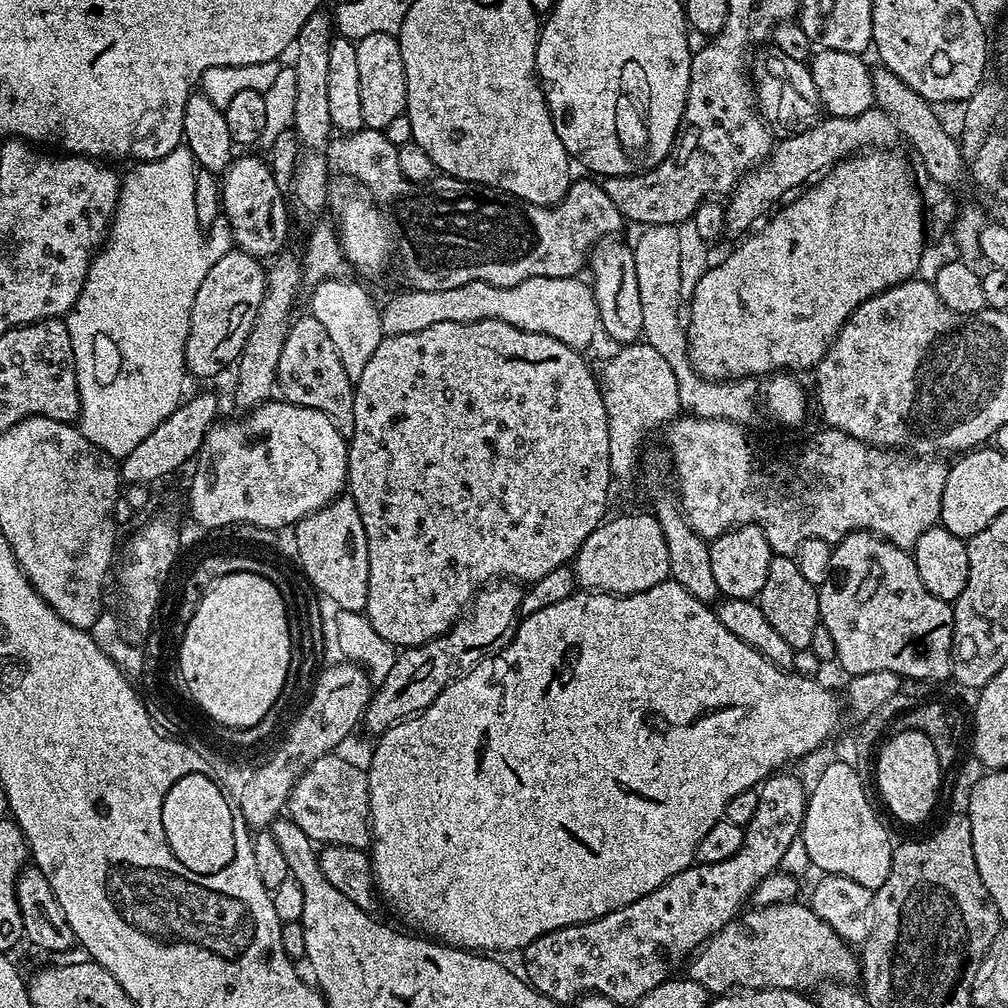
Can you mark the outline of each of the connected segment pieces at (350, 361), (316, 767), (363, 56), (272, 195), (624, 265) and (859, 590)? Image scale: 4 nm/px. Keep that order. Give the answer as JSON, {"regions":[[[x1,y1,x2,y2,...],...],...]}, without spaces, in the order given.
{"regions":[[[348,278,324,280,313,285,311,292,311,315,318,318,318,322,322,323,327,334,333,339,334,348,338,350,347,376,355,382,384,337,379,305,375,304,360,285,348,281]],[[341,754,318,758,300,776,288,799,287,815,317,845,350,846,367,849,372,842,372,815,368,773]],[[369,34,367,38,355,41,355,46,364,127,388,130,399,116,401,119,405,115,408,107,406,66,402,66,399,39,393,34]],[[237,155,222,174,220,199,223,215,229,220,232,239,239,251,257,258,272,258,285,247,290,204,286,199,285,189,278,186,272,173,272,165,267,159]],[[605,238,592,249,586,265,592,271,590,283,598,306,600,328,616,344,633,344,643,337,642,302,638,298,638,274,634,274,634,254,629,245,624,245,620,238]],[[852,532,849,536,843,536,835,545,836,548,829,558,828,564,832,569,828,572,828,577,824,580,824,585,819,585,818,606,820,607,820,623,826,626,826,630,830,630,830,635,834,638,834,650,836,651,835,663,840,664,840,668,844,672,848,672,849,677,858,674,870,674,874,670,890,670,894,674,898,674,901,678,908,676,912,680,948,680,952,674,952,635,954,634,954,626,952,625,952,604,942,598,934,598,934,594,930,594,930,590,926,590,926,586,922,586,922,578,918,578,918,566,916,565,913,553,911,551,894,546,888,540,876,536,873,532]]]}

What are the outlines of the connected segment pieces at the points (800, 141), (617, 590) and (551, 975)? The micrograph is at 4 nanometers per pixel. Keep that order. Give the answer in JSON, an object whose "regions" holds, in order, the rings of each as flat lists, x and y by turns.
{"regions":[[[877,106,867,108,860,116,825,115,817,124,810,126,810,130,802,130,793,136,784,136,781,144,779,141,773,147,772,153,749,170,732,189,724,209,725,233,729,237,731,235,736,236,735,238,743,237,749,229,759,225,785,197,807,185,813,178,827,172,832,165,865,150,887,145,884,144,887,140,897,139,897,136,895,123]],[[645,512,605,519,582,542,574,561,576,583,581,589,633,596,669,579,670,550,666,550,666,534,662,534,655,515]],[[781,770,769,776,759,785,758,810,754,810,754,818,750,818,744,830,742,850,738,850,734,858,717,864,693,863,691,868,682,870,674,874,674,878,662,882,658,890,650,890,650,894,638,898,638,902,630,902,630,906,622,906,585,924,566,926,542,934,542,938,530,942,522,949,522,972,528,983,546,994,546,998,562,1006,571,1005,581,996,589,994,610,998,610,1002,618,1006,635,1006,643,996,650,994,650,990,654,990,654,986,673,979,675,972,672,971,680,963,681,967,696,949,702,947,714,934,718,934,718,930,722,930,731,920,735,920,749,903,753,890,771,872,780,868,790,844,801,837,804,815,808,809,808,793,806,784,804,788,803,782,798,777,791,776,788,770]]]}

